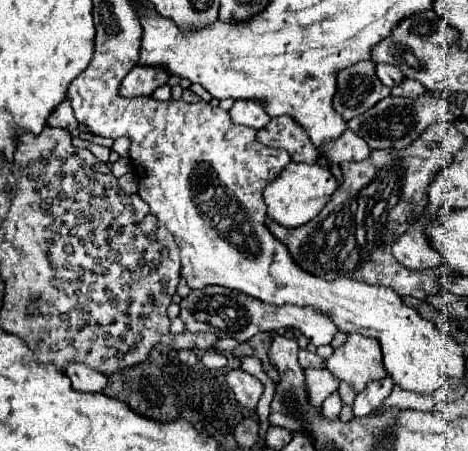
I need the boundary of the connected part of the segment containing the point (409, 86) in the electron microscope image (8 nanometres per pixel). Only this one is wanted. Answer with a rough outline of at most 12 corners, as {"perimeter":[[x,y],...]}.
{"perimeter":[[404,78],[392,88],[394,96],[416,98],[424,86],[412,78]]}

